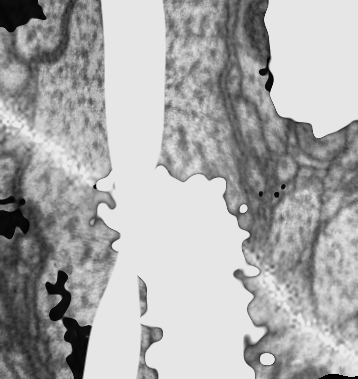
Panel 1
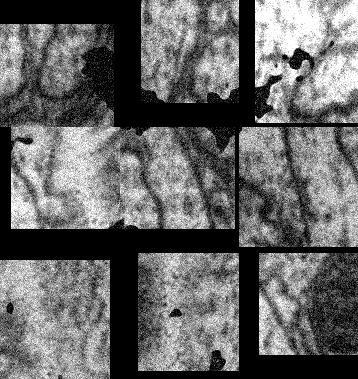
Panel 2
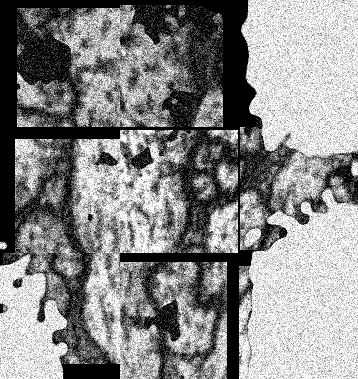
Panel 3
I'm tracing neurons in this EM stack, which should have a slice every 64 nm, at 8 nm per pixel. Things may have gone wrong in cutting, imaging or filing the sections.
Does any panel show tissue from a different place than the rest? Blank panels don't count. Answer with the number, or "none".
none

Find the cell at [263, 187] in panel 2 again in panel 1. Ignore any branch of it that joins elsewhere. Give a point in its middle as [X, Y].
[353, 254]

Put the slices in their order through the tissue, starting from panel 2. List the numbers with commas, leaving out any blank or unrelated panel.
2, 3, 1

